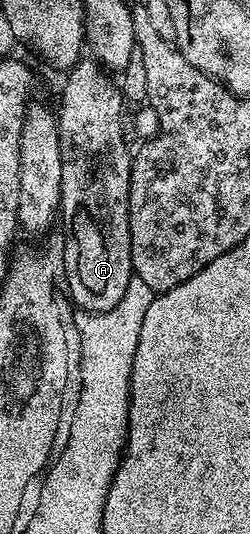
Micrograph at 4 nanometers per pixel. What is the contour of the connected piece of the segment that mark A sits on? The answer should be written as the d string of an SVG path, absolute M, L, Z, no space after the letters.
M81 59L64 74L61 110L56 110L57 134L61 140L61 208L59 221L65 224L65 281L73 303L87 313L106 313L123 299L133 272L131 223L129 222L129 166L131 149L125 146L121 130L123 94L110 74L97 61Z

